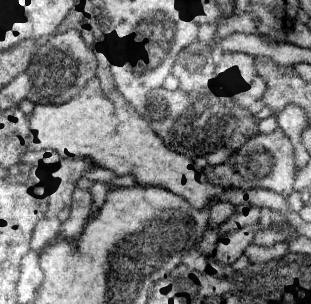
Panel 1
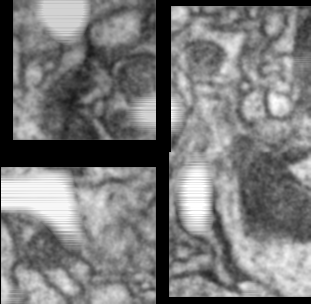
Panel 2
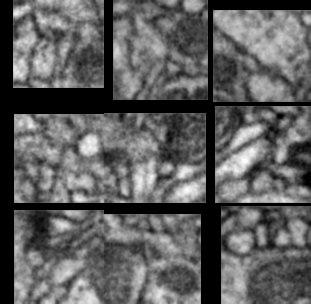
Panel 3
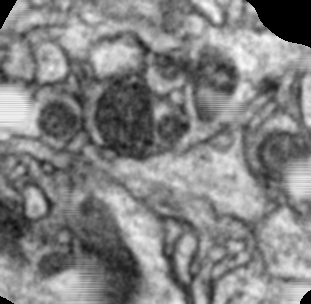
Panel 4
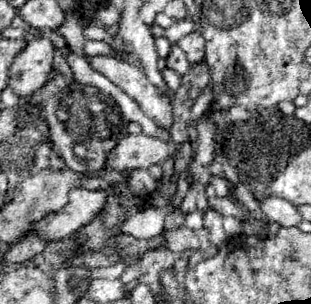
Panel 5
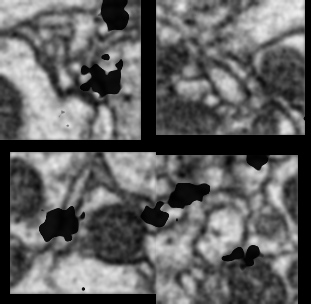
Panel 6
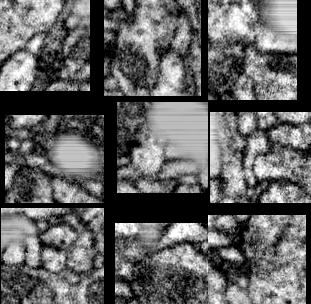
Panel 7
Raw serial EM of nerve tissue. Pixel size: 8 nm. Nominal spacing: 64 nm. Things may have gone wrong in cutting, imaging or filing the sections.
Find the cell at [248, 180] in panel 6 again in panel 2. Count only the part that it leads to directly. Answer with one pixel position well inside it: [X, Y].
[32, 73]

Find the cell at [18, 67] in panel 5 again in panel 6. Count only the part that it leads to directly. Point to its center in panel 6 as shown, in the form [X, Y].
[224, 231]

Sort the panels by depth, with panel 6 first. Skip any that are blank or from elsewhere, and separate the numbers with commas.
6, 1, 4, 2, 7, 5, 3

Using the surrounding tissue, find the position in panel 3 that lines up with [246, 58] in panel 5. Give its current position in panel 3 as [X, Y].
[193, 298]

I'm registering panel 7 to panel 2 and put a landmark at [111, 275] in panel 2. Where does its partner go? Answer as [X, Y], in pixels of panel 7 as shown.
[246, 156]

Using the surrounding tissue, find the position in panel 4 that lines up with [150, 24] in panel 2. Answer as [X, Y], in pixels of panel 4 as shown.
[83, 71]

